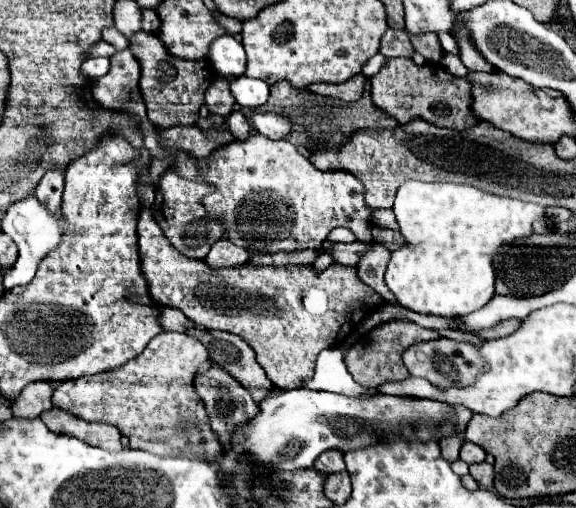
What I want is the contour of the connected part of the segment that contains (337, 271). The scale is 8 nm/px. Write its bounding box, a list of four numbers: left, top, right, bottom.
[138,208,382,392]

